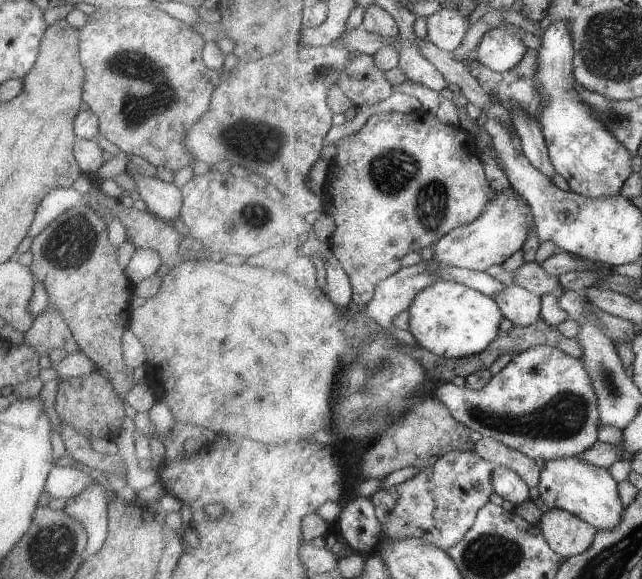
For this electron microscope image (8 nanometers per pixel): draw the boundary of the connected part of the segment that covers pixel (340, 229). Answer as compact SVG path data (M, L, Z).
M423 109L416 110L411 114L395 111L373 114L368 118L368 122L356 133L351 133L347 137L341 137L338 142L339 144L335 144L337 152L332 154L335 180L331 182L331 186L326 189L324 194L324 210L334 219L336 229L328 247L323 252L335 256L343 264L343 268L347 270L352 284L352 298L349 301L351 303L368 304L368 302L371 302L373 296L375 296L375 289L379 284L403 268L401 266L401 258L403 256L427 248L427 246L441 240L443 236L449 234L455 228L477 220L479 216L485 214L487 204L493 202L495 196L497 196L497 191L489 183L491 179L485 176L485 168L483 168L483 162L480 159L481 152L476 136L462 128L459 124L452 125L441 122L439 118L435 117L435 114L431 114L431 112Z

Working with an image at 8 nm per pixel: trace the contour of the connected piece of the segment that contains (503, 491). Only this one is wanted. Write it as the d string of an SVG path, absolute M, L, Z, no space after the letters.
M505 466L496 467L493 484L495 492L515 506L525 504L531 498L530 484L527 484L527 481L514 469Z

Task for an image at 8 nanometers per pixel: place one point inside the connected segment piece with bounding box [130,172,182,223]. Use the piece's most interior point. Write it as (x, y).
(162, 199)

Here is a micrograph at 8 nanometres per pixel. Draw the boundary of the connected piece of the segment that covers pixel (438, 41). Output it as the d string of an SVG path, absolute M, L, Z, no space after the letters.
M459 7L442 8L428 16L430 41L447 52L453 52L463 44L469 28L471 22L465 14L461 14Z

